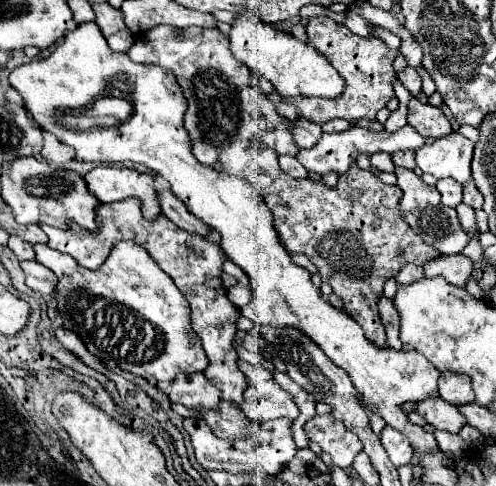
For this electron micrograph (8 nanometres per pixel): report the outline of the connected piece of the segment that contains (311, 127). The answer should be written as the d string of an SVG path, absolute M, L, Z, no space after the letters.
M298 117L298 121L290 121L290 133L298 147L312 147L318 143L318 137L322 135L322 125Z

